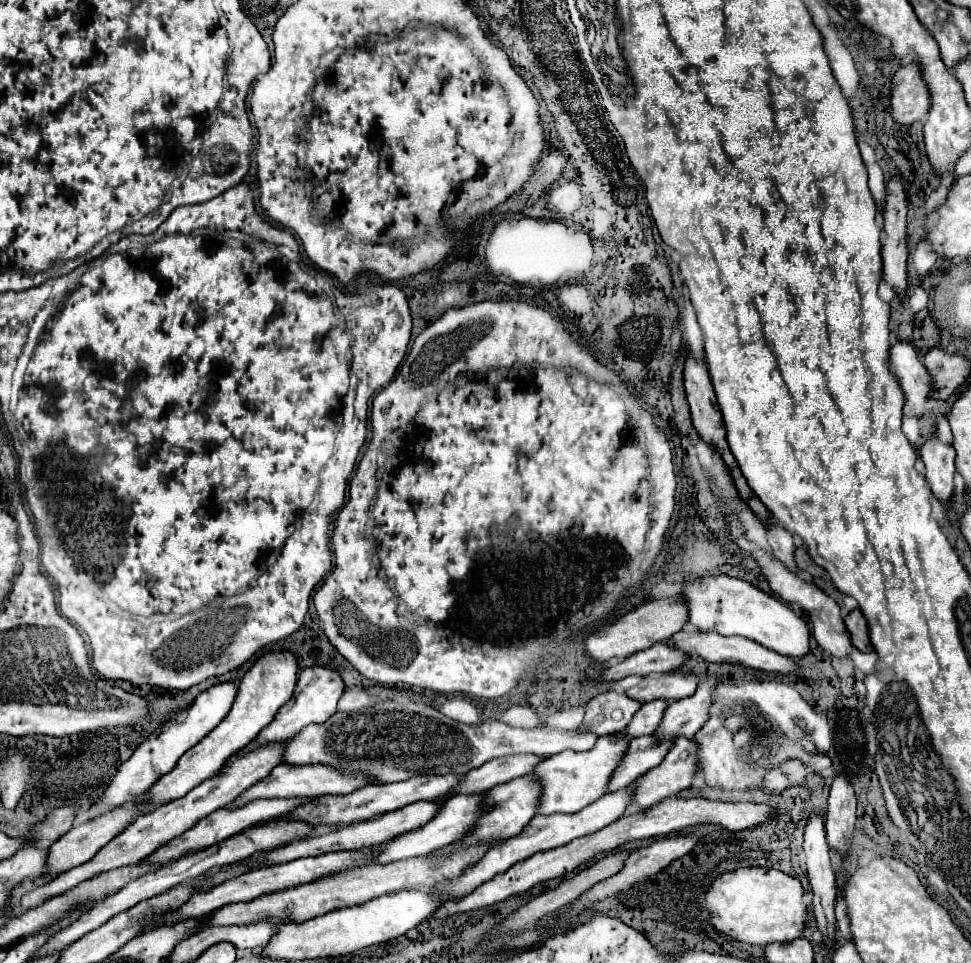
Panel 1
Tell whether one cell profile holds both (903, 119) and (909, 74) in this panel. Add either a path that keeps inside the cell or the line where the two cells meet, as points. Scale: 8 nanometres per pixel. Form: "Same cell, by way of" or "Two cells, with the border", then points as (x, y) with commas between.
Same cell, by way of (898, 97)

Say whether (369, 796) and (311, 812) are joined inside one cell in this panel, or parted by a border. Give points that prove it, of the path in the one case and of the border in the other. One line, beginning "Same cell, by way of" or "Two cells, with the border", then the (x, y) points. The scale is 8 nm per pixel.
Same cell, by way of (334, 809), (326, 817)

